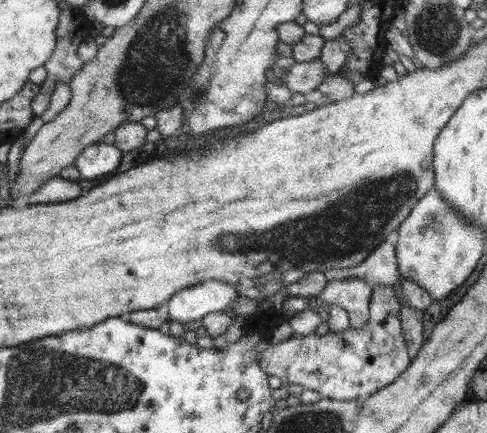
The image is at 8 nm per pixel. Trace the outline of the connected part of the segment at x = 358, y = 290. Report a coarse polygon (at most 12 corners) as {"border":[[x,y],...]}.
{"border":[[362,278],[328,280],[319,293],[349,315],[350,327],[368,322],[372,286]]}

